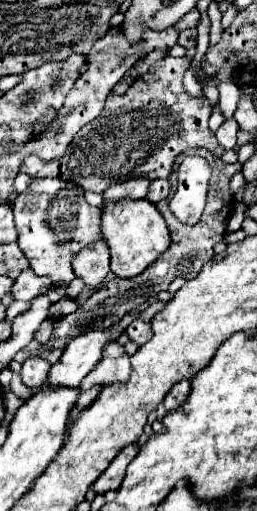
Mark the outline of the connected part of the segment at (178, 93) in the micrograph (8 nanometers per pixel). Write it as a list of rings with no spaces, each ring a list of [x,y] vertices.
[[[164,57],[164,59],[156,61],[142,79],[138,79],[130,85],[130,89],[124,95],[108,95],[104,111],[92,123],[88,123],[84,129],[80,129],[80,135],[76,135],[76,139],[72,139],[72,143],[70,143],[68,151],[62,155],[62,159],[44,163],[30,155],[22,163],[20,171],[28,173],[30,177],[70,179],[84,191],[104,193],[112,183],[122,183],[132,177],[166,179],[172,171],[174,157],[190,147],[206,147],[216,157],[220,157],[224,153],[224,149],[218,145],[214,133],[210,133],[210,129],[208,129],[208,117],[212,113],[208,101],[204,97],[194,99],[184,91],[182,77],[188,67],[190,67],[190,61],[184,57]]]

